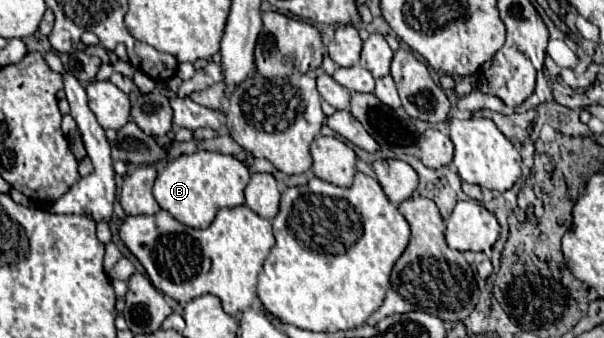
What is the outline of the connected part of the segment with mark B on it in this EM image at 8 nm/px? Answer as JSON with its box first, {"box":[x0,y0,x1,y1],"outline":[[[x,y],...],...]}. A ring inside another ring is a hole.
{"box":[154,151,250,229],"outline":[[[198,151],[192,155],[180,155],[168,163],[154,183],[154,199],[180,223],[194,229],[206,229],[214,221],[218,209],[244,205],[244,187],[248,181],[250,171],[244,165],[238,165],[234,157]]]}

